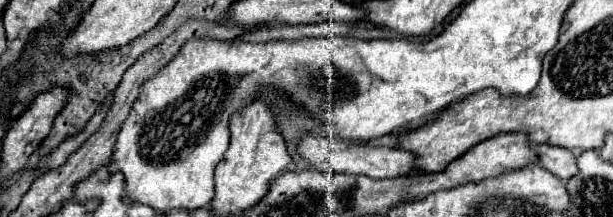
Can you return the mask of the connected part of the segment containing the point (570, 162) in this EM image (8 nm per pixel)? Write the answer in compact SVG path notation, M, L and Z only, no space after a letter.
M537 145L535 151L539 151L539 165L553 173L559 179L569 179L577 175L577 165L575 165L575 153L563 147L553 147L553 145Z

